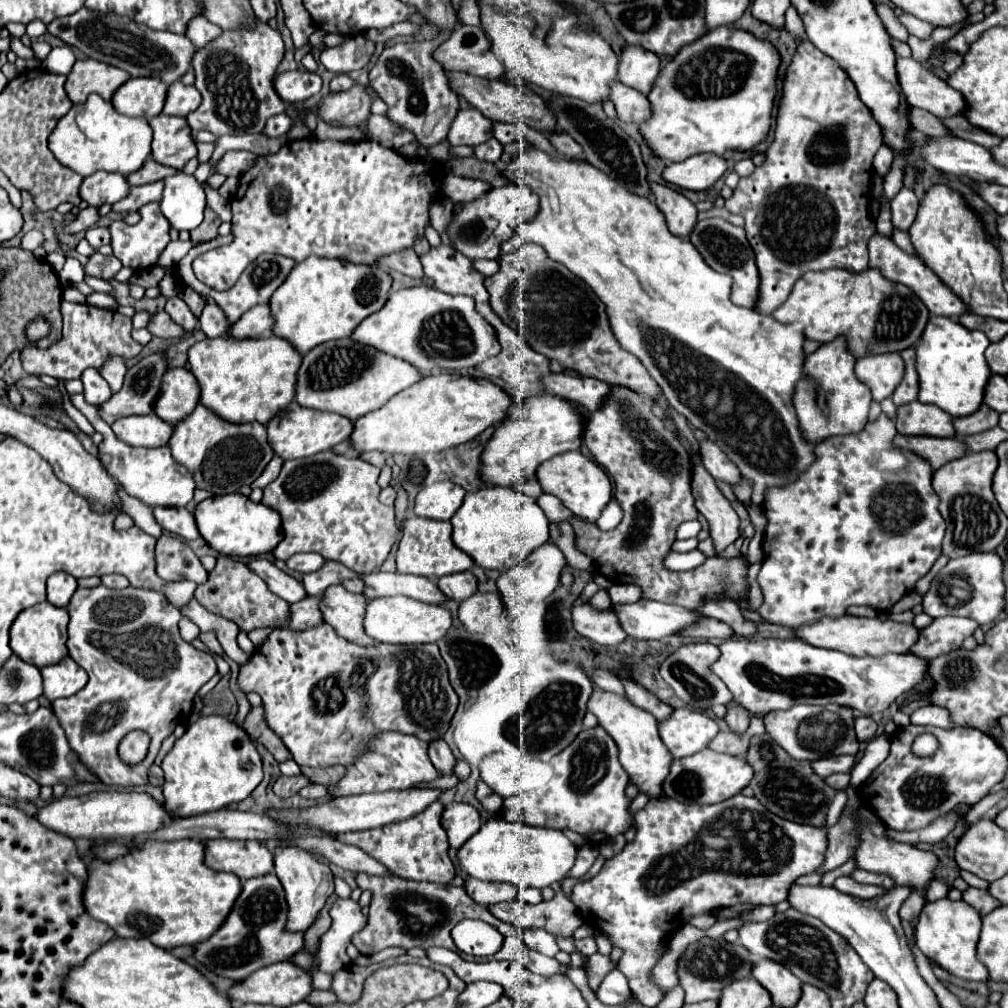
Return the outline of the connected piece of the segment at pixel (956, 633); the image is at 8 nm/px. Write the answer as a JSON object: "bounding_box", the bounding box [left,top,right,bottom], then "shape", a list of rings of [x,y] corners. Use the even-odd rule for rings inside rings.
{"bounding_box":[911,617,975,659],"shape":[[[937,617],[919,635],[919,641],[911,647],[911,653],[921,659],[935,659],[961,647],[963,639],[973,635],[975,621],[965,617]]]}

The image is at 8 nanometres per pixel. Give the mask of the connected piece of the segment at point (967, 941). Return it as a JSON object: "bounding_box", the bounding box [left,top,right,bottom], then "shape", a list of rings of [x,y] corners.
{"bounding_box":[917,897,989,981],"shape":[[[945,897],[939,901],[927,903],[923,907],[917,923],[917,945],[929,957],[929,961],[939,963],[945,971],[969,981],[987,981],[989,971],[977,959],[977,951],[975,951],[979,933],[981,933],[979,913],[965,901],[951,901]]]}

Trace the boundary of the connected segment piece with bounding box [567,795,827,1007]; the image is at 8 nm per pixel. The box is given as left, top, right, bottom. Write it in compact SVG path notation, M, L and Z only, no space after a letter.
M735 795L715 805L687 805L671 801L669 797L649 799L649 803L635 813L635 823L635 841L615 857L607 859L591 881L577 883L567 899L579 909L587 923L593 923L593 927L599 927L611 937L613 947L623 949L619 969L629 979L629 987L635 991L639 1003L645 1007L655 1007L663 999L663 993L651 981L651 969L661 959L661 943L677 927L701 911L719 911L737 903L775 905L785 901L789 885L797 877L813 873L823 863L827 849L823 829L783 821L763 809L755 797L745 795Z

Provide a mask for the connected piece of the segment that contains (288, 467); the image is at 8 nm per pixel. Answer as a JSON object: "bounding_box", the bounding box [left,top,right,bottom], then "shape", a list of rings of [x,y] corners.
{"bounding_box":[263,451,397,573],"shape":[[[333,451],[307,459],[285,461],[279,477],[265,487],[263,505],[277,509],[283,519],[283,541],[273,557],[287,561],[301,551],[313,551],[325,559],[341,561],[357,573],[377,571],[389,557],[397,539],[393,507],[379,501],[379,469],[359,457],[345,457]]]}

